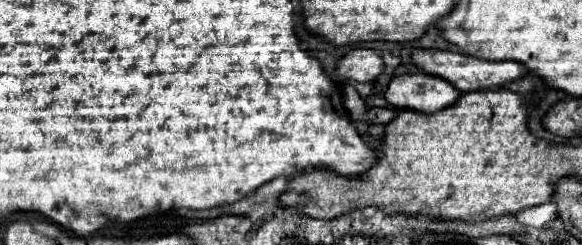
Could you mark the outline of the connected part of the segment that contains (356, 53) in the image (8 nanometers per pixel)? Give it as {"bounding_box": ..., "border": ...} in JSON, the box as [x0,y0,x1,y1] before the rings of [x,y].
{"bounding_box":[337,49,383,83],"border":[[[353,49],[337,61],[337,79],[353,79],[359,83],[373,81],[383,71],[383,59],[373,49]]]}

